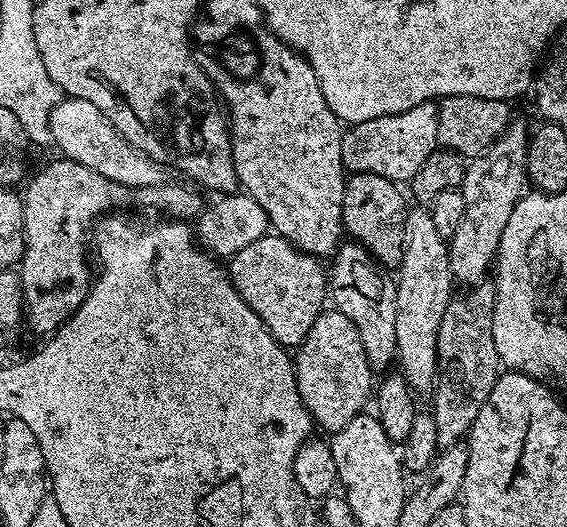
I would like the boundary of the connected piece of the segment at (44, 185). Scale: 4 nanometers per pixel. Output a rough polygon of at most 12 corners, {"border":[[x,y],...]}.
{"border":[[75,161],[25,182],[25,324],[56,332],[90,294],[86,241],[132,197]]}

